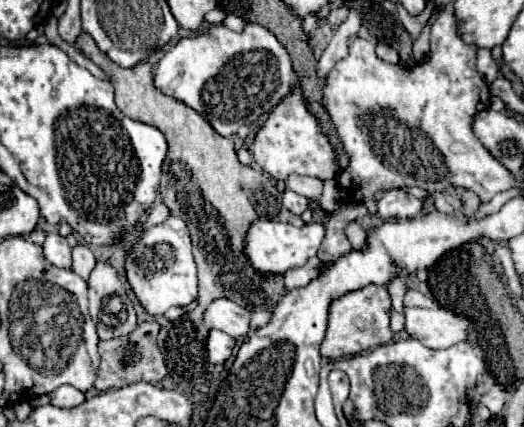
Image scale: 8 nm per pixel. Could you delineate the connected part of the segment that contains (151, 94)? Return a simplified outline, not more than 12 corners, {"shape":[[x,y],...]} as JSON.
{"shape":[[80,34],[124,116],[166,136],[160,196],[188,222],[198,304],[254,312],[284,276],[246,260],[254,220],[302,222],[230,138]]}

